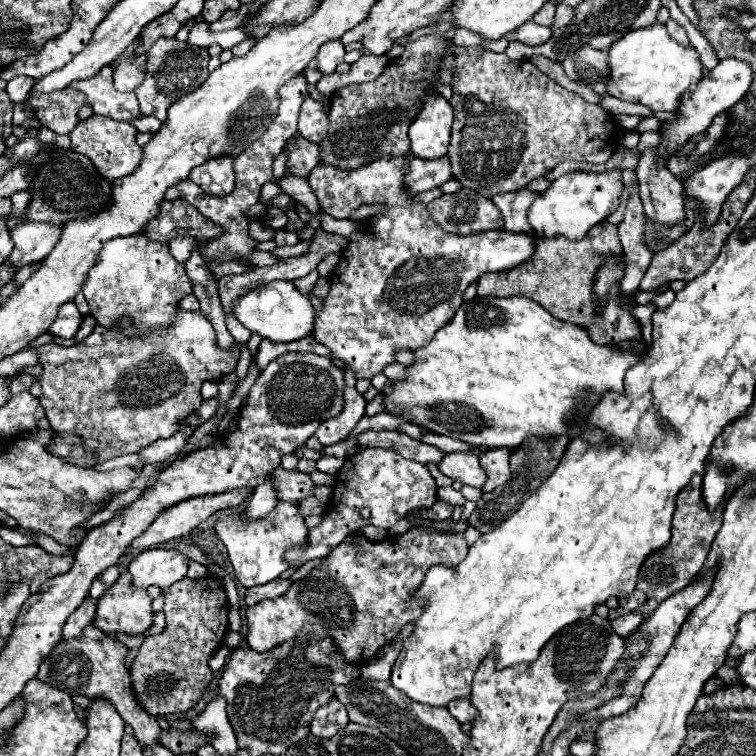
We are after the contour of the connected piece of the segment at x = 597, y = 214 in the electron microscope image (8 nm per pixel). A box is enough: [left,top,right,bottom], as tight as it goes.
[528,170,622,240]

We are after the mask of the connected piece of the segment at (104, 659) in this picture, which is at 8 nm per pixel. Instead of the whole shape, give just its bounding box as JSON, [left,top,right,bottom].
[36,626,160,746]

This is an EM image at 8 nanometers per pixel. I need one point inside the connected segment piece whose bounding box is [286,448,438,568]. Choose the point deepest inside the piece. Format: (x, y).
(378, 487)

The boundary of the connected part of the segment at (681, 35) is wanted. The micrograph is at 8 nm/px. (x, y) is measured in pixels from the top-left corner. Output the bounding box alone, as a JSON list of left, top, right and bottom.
[666,20,690,46]

